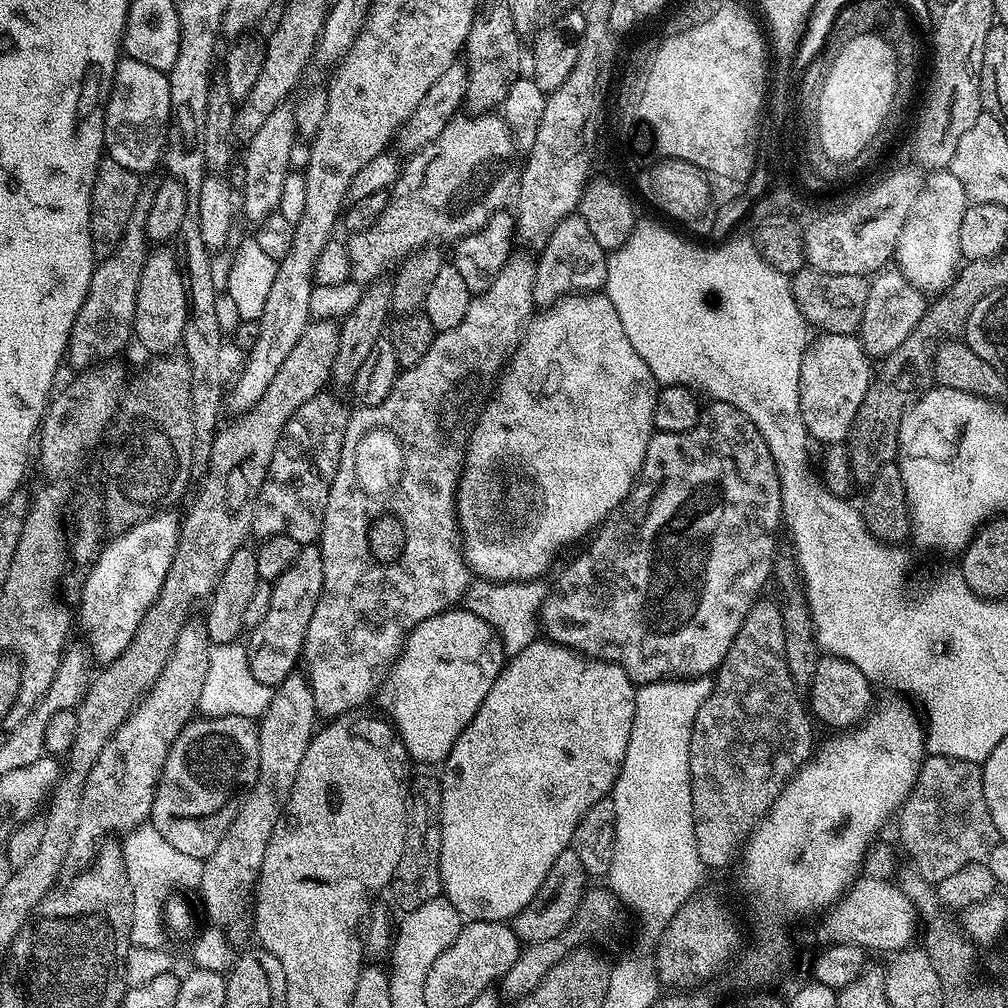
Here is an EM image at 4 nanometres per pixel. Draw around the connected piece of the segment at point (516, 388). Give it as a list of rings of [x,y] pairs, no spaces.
[[[573,294],[543,309],[539,315],[527,325],[520,347],[513,354],[510,367],[499,381],[498,391],[484,405],[484,413],[474,426],[472,438],[468,441],[464,473],[460,476],[460,486],[457,489],[456,510],[460,517],[464,554],[473,573],[486,580],[535,580],[543,577],[543,572],[548,568],[548,558],[555,548],[595,529],[608,519],[608,513],[613,508],[627,498],[639,477],[640,467],[646,458],[646,446],[654,431],[652,415],[658,385],[650,366],[646,366],[646,362],[638,358],[638,350],[630,346],[630,338],[626,338],[626,330],[622,330],[614,302],[610,302],[606,294]]]

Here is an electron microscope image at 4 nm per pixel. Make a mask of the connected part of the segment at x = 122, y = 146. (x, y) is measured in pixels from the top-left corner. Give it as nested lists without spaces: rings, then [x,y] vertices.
[[[129,56],[121,58],[116,63],[108,103],[104,105],[104,146],[107,159],[137,174],[145,174],[155,164],[157,167],[164,155],[164,143],[168,141],[168,121],[171,119],[170,82],[167,75]]]

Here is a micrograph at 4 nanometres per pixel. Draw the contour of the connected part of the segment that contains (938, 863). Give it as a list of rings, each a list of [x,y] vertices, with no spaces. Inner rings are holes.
[[[928,756],[920,766],[920,773],[899,809],[900,840],[908,851],[907,859],[932,885],[942,878],[962,870],[962,866],[987,861],[990,850],[998,843],[996,822],[990,818],[988,796],[984,792],[984,770],[980,764],[966,762],[962,758]]]

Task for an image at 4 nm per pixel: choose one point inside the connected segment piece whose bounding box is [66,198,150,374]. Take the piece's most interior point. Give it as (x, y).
(104, 325)

